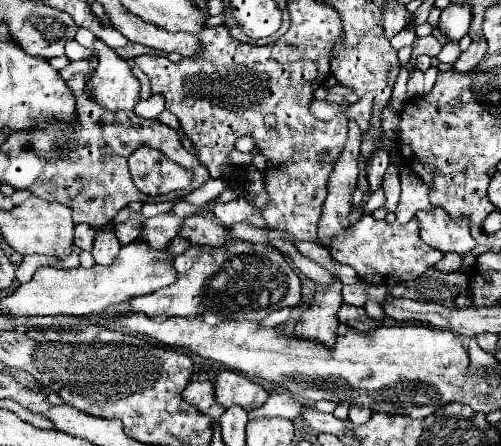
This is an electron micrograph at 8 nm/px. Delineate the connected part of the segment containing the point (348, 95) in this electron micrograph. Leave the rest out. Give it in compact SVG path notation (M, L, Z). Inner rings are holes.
M341 85L327 88L328 95L325 100L329 102L335 102L340 104L343 101L347 101L353 104L359 100L359 97L349 88Z

